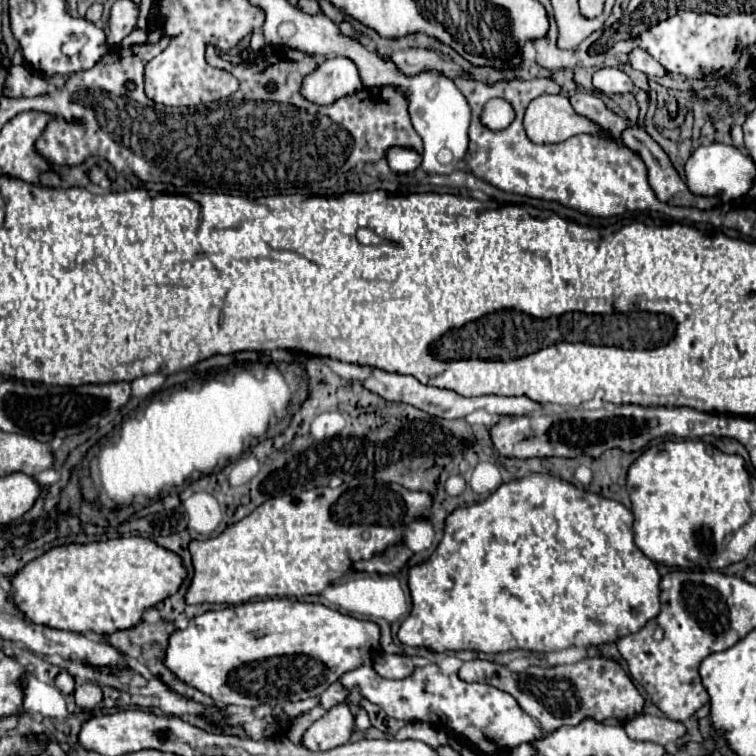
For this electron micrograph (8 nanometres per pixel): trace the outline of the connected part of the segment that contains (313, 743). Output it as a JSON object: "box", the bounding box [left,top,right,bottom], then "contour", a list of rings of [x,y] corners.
{"box":[303,702,355,752],"contour":[[[347,702],[333,706],[303,736],[303,746],[313,752],[325,752],[347,744],[355,728],[355,716]]]}

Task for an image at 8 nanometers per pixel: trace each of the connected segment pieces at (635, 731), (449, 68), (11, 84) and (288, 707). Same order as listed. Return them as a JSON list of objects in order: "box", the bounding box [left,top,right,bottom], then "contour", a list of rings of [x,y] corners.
[{"box":[625,712,687,746],"contour":[[[641,712],[625,722],[625,732],[631,740],[649,740],[667,746],[669,742],[677,742],[679,738],[683,738],[687,728],[683,722]]]},{"box":[387,50,471,78],"contour":[[[405,50],[405,52],[395,52],[387,58],[393,58],[393,62],[399,66],[399,70],[407,76],[415,76],[423,70],[439,70],[447,74],[449,78],[471,78],[461,70],[459,64],[455,62],[445,62],[441,60],[435,52],[431,50]]]},{"box":[5,66,49,98],"contour":[[[11,66],[9,76],[5,82],[5,96],[17,98],[17,96],[39,96],[49,92],[49,82],[39,76],[31,74],[25,66]]]},{"box":[284,698,319,718],"contour":[[[307,698],[307,700],[298,700],[298,701],[289,701],[284,706],[284,711],[291,718],[296,718],[299,715],[303,714],[303,712],[307,712],[307,710],[311,710],[315,704],[317,704],[319,700],[317,698]]]}]

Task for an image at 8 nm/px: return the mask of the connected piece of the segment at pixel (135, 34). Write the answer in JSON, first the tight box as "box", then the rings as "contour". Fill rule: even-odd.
{"box":[115,28,147,50],"contour":[[[135,28],[119,46],[115,46],[115,50],[123,48],[123,46],[133,46],[133,44],[145,44],[145,42],[147,42],[147,32],[141,28]]]}

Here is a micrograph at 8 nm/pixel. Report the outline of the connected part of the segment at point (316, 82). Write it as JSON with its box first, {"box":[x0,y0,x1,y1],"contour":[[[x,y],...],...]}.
{"box":[301,56,363,106],"contour":[[[335,56],[327,58],[313,74],[303,80],[301,94],[309,102],[325,106],[361,88],[363,84],[353,60]]]}

